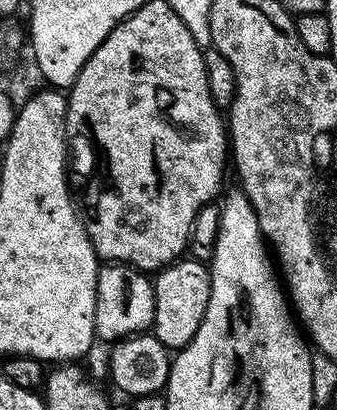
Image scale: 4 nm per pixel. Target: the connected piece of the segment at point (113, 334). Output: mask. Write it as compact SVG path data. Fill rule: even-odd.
M106 264L96 280L94 332L99 339L113 344L123 338L149 331L154 324L154 283L141 269L125 264Z

